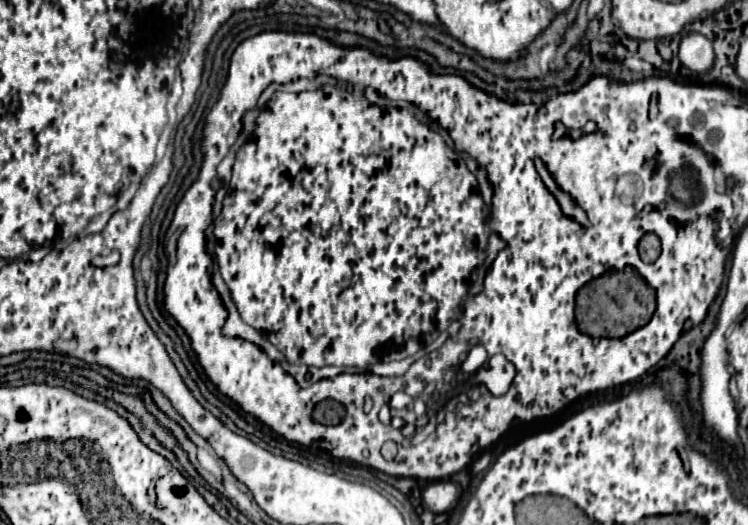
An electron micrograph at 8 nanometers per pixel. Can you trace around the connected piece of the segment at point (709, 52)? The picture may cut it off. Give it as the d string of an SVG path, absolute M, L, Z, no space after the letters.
M692 31L682 37L678 57L692 71L708 71L714 63L714 49L702 33Z

